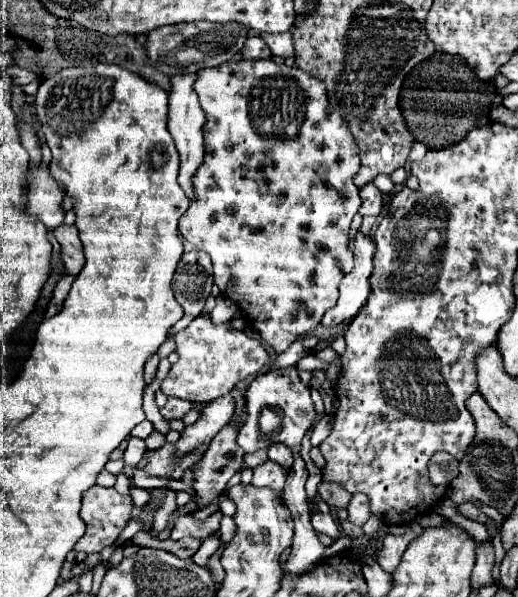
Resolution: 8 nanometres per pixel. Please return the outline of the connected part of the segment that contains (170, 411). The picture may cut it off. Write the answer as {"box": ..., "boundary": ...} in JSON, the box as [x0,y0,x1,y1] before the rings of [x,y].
{"box":[160,397,192,419],"boundary":[[[170,397],[168,403],[160,409],[160,413],[164,415],[164,419],[182,419],[188,411],[192,409],[192,403],[190,401],[182,401],[182,399],[176,399],[176,397]]]}

